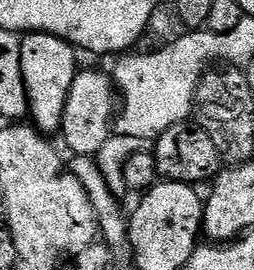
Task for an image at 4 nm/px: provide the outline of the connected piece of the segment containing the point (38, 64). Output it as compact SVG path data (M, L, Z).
M25 33L20 38L22 51L22 79L26 83L30 121L45 135L59 134L64 123L66 99L78 72L78 50L66 39L49 33Z

